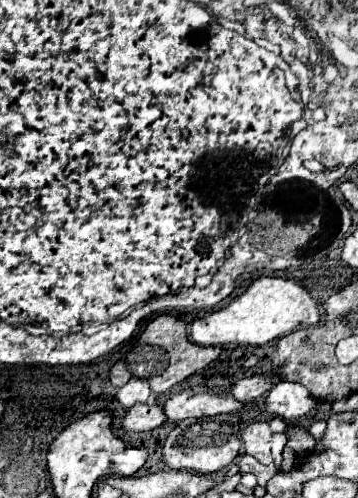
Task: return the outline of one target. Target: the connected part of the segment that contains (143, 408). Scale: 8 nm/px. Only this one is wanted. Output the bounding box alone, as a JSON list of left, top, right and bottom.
[121,404,165,432]

